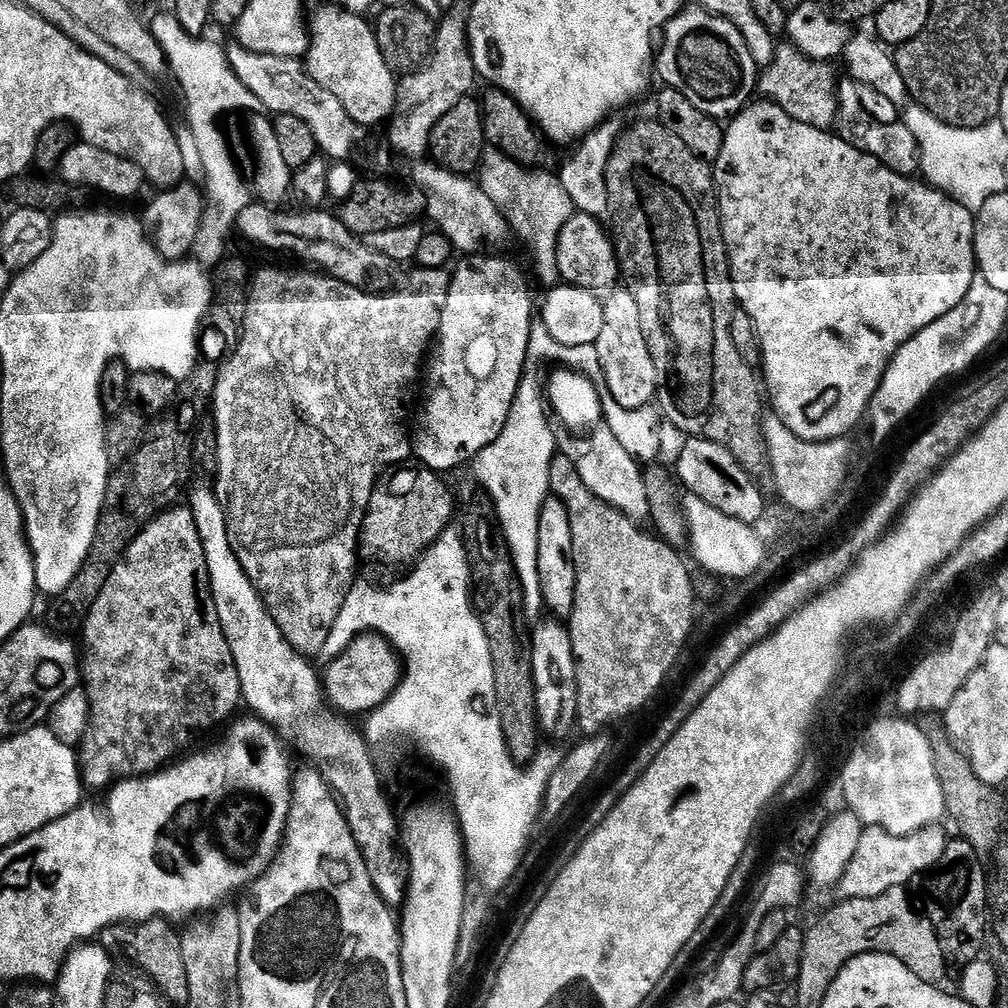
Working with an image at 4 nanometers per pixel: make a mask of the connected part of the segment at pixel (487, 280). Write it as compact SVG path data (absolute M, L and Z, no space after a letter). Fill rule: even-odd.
M472 254L460 265L455 265L456 272L451 273L452 281L446 294L446 306L442 310L442 322L438 339L434 344L434 351L430 356L430 363L426 368L426 383L422 388L422 404L424 400L424 413L420 416L420 425L414 428L414 456L423 467L429 468L431 472L449 474L455 468L460 468L464 463L472 462L480 451L490 446L500 434L503 427L506 426L506 420L510 415L511 403L514 402L515 394L518 392L519 382L523 377L524 363L527 360L528 343L530 342L531 324L534 319L534 304L532 308L532 296L528 293L528 284L524 281L524 276L506 260L495 260L492 256L480 256L481 254Z

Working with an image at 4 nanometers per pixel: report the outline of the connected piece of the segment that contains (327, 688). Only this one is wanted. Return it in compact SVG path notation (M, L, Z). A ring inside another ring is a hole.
M377 634L360 635L356 640L350 642L346 650L338 654L337 657L329 659L326 666L328 669L323 669L322 672L324 695L335 711L347 714L352 718L356 718L359 712L369 714L375 711L377 705L386 703L396 688L399 687L402 679L401 657L383 636Z

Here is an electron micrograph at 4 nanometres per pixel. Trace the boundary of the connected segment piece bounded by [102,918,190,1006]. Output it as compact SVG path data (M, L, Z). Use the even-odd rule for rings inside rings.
M164 918L112 924L109 928L104 929L102 943L113 953L125 952L160 987L159 995L168 1004L170 1002L184 1006L187 1005L190 998L190 989L189 983L186 982L186 967L180 945L181 933L175 932L168 924L171 923Z

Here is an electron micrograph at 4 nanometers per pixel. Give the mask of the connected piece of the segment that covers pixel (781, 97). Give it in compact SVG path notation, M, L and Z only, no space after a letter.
M781 43L777 47L774 63L759 73L759 95L782 106L782 110L786 110L786 114L798 122L806 122L815 128L831 129L837 123L841 107L836 72L832 67L829 61L813 60L791 43Z

